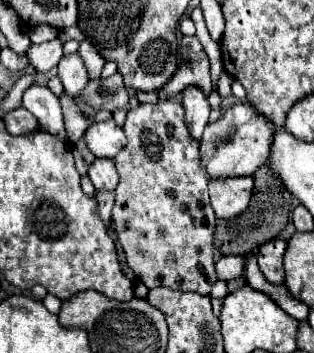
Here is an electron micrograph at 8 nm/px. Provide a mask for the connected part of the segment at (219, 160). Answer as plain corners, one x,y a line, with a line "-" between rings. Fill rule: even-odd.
236,102
232,104
214,124
208,124
200,140
200,154
206,164
210,178
228,178
228,176
252,176
260,166
266,164
270,146
274,140
274,124
256,112
250,104

